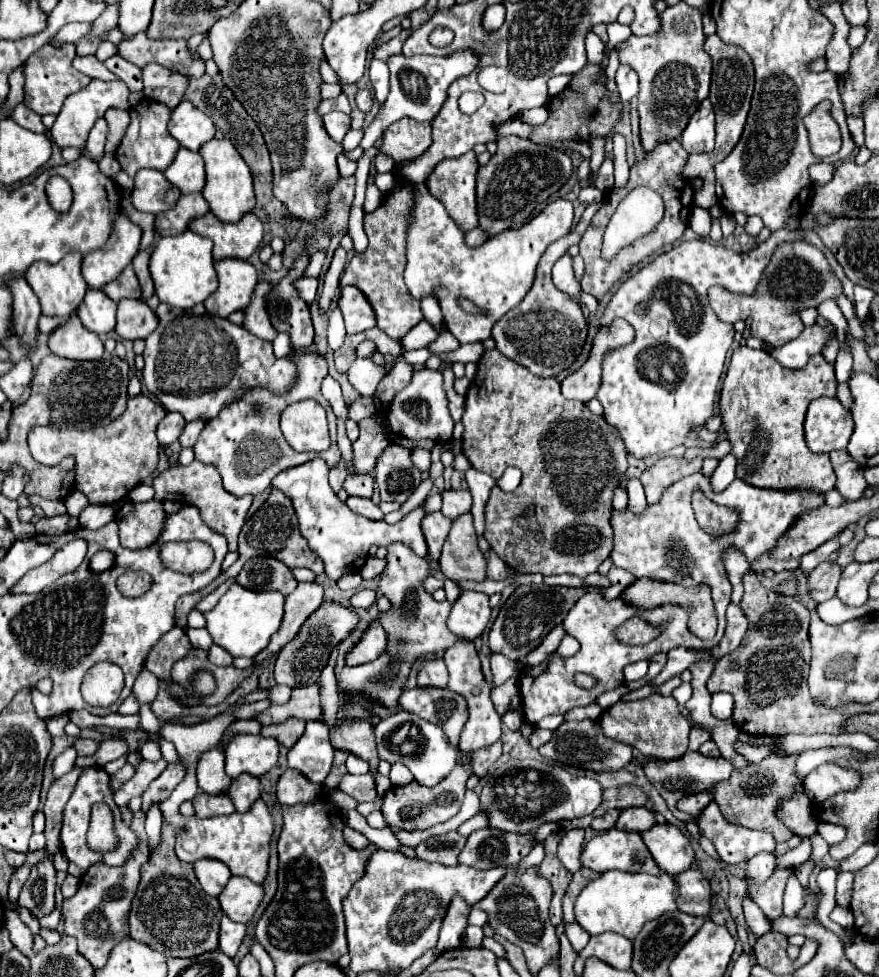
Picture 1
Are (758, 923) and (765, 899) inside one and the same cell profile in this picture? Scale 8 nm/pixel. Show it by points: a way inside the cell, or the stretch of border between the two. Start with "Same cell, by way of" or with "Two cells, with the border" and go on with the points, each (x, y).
Two cells, with the border (747, 895), (763, 910), (767, 920), (772, 925)

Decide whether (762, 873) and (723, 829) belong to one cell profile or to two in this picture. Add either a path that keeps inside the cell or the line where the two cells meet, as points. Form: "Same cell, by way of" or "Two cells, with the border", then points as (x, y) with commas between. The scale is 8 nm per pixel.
Two cells, with the border (747, 862), (751, 860), (753, 856), (756, 856), (761, 852), (765, 851), (774, 853)

